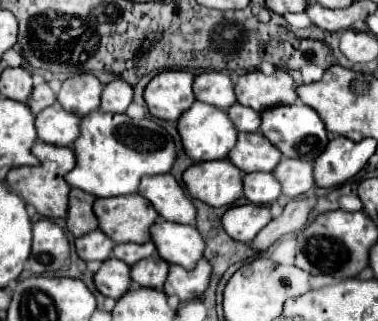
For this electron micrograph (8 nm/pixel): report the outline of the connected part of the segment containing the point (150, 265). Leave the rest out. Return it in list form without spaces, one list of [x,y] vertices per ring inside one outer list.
[[[158,255],[142,259],[130,269],[130,279],[134,283],[152,289],[162,289],[166,275],[168,275],[168,263],[164,263],[164,259],[160,259]]]

